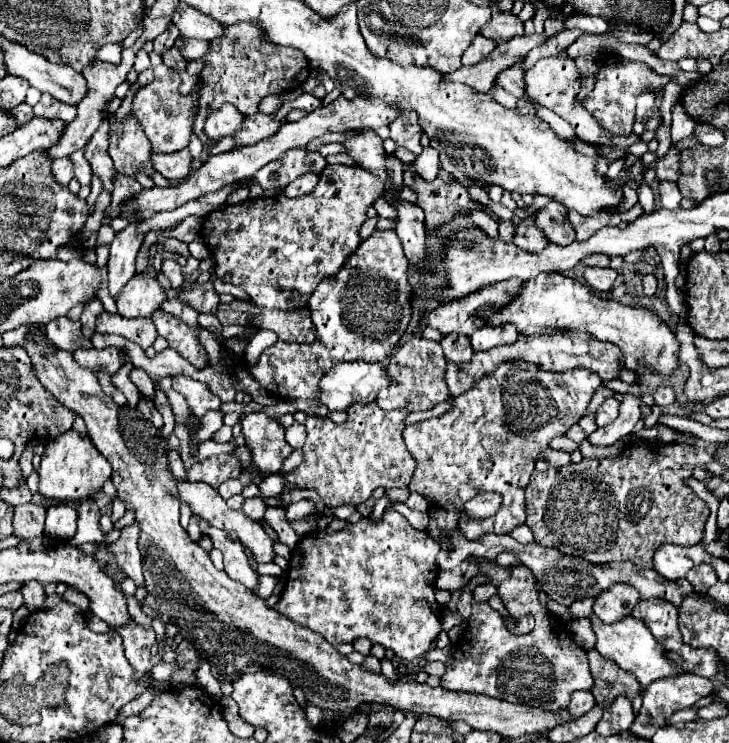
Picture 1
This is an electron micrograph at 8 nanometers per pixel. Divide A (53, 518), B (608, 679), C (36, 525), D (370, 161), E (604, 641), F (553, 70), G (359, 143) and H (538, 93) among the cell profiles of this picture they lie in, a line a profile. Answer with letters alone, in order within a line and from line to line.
A
B
C
D G
E
F H

